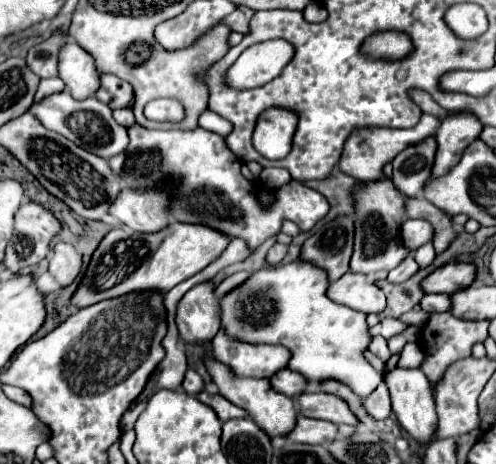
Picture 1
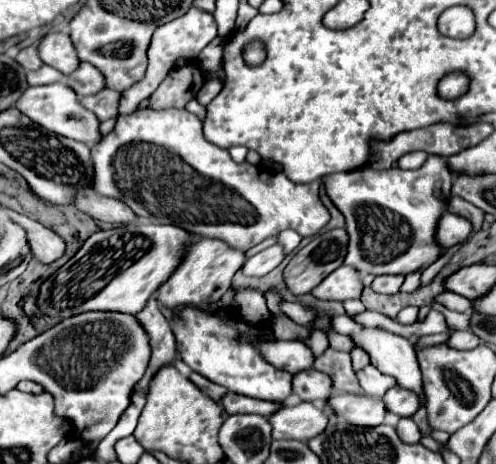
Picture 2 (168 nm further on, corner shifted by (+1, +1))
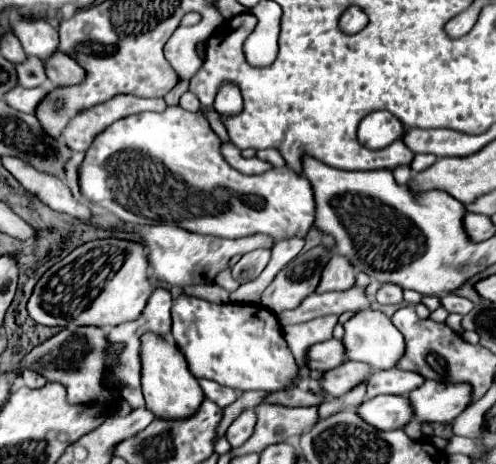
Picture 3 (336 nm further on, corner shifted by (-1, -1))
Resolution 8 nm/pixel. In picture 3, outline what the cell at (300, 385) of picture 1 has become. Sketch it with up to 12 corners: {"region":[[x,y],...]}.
{"region":[[345,361],[323,373],[319,383],[331,397],[345,395],[367,379],[367,363]]}

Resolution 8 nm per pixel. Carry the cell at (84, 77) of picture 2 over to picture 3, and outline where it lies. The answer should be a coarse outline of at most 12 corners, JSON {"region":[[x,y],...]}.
{"region":[[65,53],[47,59],[53,87],[85,81],[85,69]]}

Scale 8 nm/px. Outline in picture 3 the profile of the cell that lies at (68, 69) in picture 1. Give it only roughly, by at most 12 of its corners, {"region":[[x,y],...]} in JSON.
{"region":[[15,17],[15,37],[27,55],[45,61],[59,49],[47,21]]}

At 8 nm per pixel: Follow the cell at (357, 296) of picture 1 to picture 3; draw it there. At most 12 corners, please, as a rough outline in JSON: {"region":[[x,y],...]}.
{"region":[[339,255],[327,263],[315,293],[347,291],[355,269]]}

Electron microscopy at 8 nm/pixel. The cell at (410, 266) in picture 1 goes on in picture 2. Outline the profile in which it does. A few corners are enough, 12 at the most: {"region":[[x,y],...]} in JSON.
{"region":[[393,275],[375,277],[371,289],[395,295],[405,279]]}

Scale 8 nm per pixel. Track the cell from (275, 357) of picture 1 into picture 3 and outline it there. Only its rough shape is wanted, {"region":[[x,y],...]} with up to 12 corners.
{"region":[[331,339],[307,349],[309,371],[329,371],[345,361],[341,341]]}

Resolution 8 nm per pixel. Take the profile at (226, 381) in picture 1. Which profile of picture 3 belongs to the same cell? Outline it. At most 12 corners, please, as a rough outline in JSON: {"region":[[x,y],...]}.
{"region":[[173,301],[197,379],[283,391],[299,365],[273,311]]}

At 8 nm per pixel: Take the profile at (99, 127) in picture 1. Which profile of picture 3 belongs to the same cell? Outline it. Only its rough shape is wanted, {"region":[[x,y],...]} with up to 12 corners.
{"region":[[15,87],[5,95],[9,107],[35,115],[49,89]]}

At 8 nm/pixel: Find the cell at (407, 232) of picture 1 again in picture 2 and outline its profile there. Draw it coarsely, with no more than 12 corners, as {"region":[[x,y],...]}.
{"region":[[445,213],[437,227],[437,241],[453,247],[467,241],[471,221]]}

